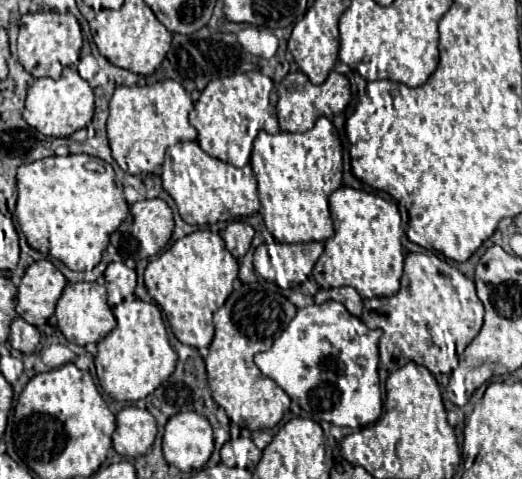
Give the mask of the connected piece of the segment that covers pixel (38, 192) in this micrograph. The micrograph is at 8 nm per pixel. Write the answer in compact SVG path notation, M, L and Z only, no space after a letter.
M68 154L64 158L50 156L24 164L17 170L16 181L16 216L28 244L34 250L64 262L70 270L92 270L100 262L102 252L110 242L110 234L130 214L124 192L118 188L114 180L114 168L108 162L88 154Z

